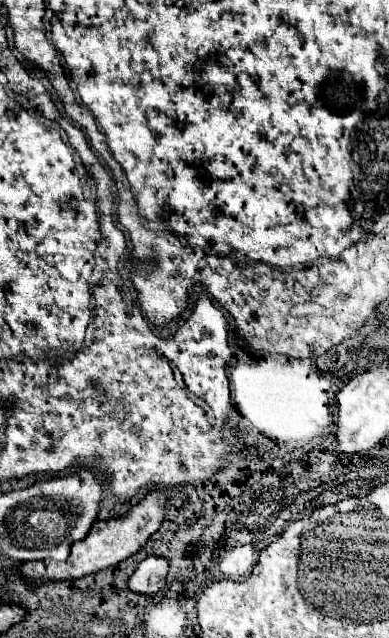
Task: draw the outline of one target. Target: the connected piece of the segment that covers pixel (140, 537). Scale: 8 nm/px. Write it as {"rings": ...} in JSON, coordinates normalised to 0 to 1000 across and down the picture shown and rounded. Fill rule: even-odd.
{"rings":[[[406,768],[386,771],[370,777],[370,784],[360,784],[350,793],[339,793],[334,803],[324,803],[308,812],[288,812],[288,815],[247,815],[231,837],[185,853],[185,865],[175,871],[170,881],[139,881],[139,878],[98,878],[98,881],[62,881],[51,897],[67,909],[77,912],[108,912],[108,909],[185,909],[185,906],[211,906],[221,900],[242,900],[257,897],[262,890],[293,887],[308,878],[350,868],[360,862],[360,856],[370,856],[370,850],[411,828],[411,821],[422,818],[422,799],[432,796],[432,781],[422,781],[422,774],[411,774]]]}

